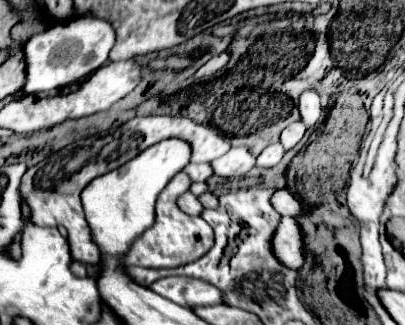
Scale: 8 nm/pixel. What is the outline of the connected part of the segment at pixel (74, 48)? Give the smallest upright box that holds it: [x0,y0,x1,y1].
[21,16,115,94]

